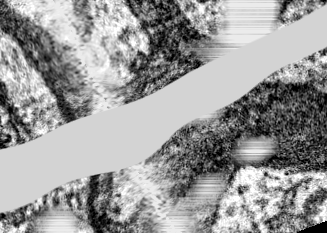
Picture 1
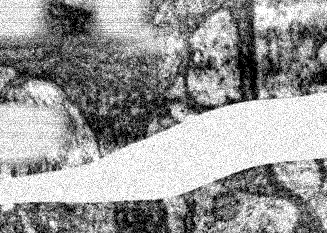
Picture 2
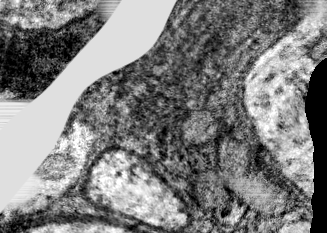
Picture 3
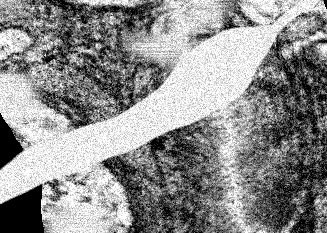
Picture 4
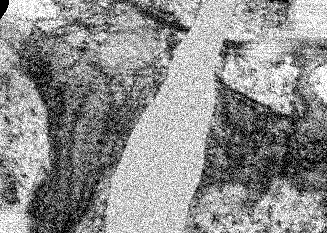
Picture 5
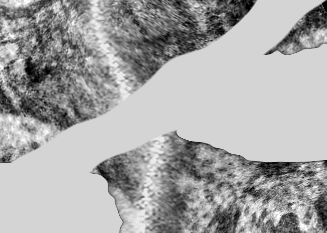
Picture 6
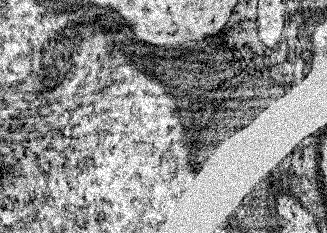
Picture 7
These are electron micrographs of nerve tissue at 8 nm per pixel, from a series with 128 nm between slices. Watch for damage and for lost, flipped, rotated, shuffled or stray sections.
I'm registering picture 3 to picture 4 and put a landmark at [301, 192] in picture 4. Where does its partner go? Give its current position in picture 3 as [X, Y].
[52, 1]

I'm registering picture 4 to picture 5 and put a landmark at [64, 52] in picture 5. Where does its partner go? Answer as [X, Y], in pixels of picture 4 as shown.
[86, 83]

